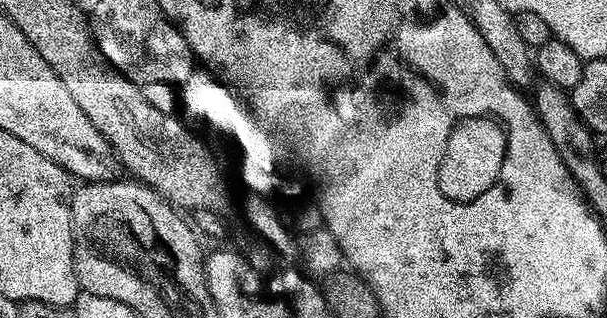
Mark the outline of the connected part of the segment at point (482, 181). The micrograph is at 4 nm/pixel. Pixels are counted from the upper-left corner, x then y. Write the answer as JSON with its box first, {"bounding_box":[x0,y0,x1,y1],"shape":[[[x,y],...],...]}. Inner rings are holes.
{"bounding_box":[436,118,508,202],"shape":[[[461,118],[448,132],[442,143],[444,155],[439,155],[436,179],[442,192],[455,202],[469,202],[496,183],[500,178],[502,160],[506,156],[508,139],[499,122],[483,118]]]}

